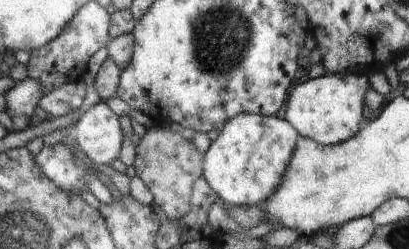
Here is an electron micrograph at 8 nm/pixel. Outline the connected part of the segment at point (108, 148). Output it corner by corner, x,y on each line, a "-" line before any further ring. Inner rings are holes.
102,102
92,106
73,127
80,147
98,165
114,165
121,157
126,134
120,118

